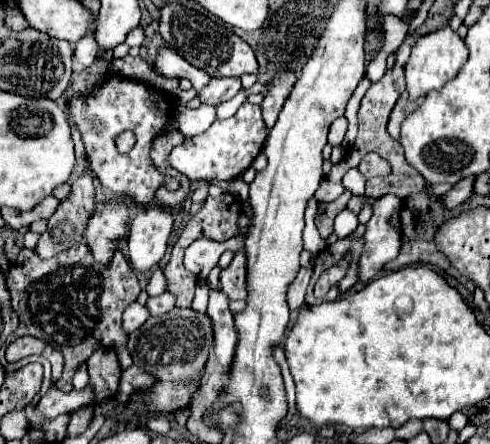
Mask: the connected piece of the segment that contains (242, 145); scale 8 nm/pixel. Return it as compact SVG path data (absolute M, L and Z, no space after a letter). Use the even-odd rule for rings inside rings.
M244 102L238 112L228 120L216 120L206 132L186 138L182 144L174 146L168 154L168 162L180 174L186 174L192 182L196 180L234 180L246 168L250 168L252 160L260 154L262 144L268 136L268 128L262 120L260 108Z

